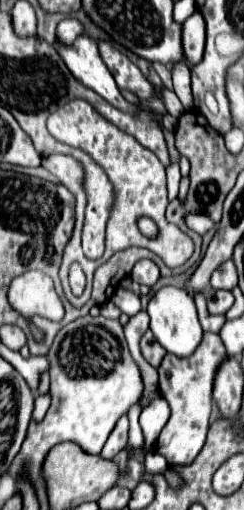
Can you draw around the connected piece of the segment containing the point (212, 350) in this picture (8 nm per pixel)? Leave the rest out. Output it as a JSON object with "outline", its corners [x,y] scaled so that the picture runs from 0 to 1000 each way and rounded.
{"outline":[[[836,653],[828,673],[770,700],[680,692],[648,735],[664,751],[664,778],[697,790],[697,818],[639,865],[639,884],[680,896],[697,912],[779,912],[844,869],[852,825],[869,806],[869,751],[893,712],[926,700],[926,684],[885,653]]]}

